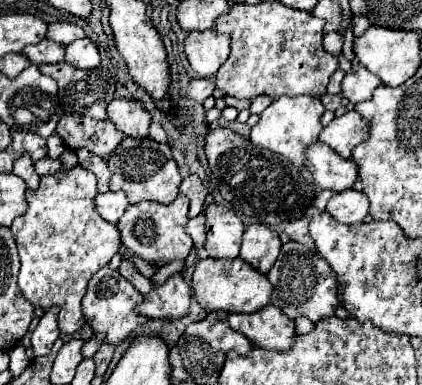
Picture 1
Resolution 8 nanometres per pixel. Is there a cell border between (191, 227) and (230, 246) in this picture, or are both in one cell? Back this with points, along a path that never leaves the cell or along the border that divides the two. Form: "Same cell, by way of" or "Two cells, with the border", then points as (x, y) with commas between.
Two cells, with the border (202, 212), (204, 213), (206, 219), (205, 227), (207, 232), (207, 240), (205, 243), (205, 248)

